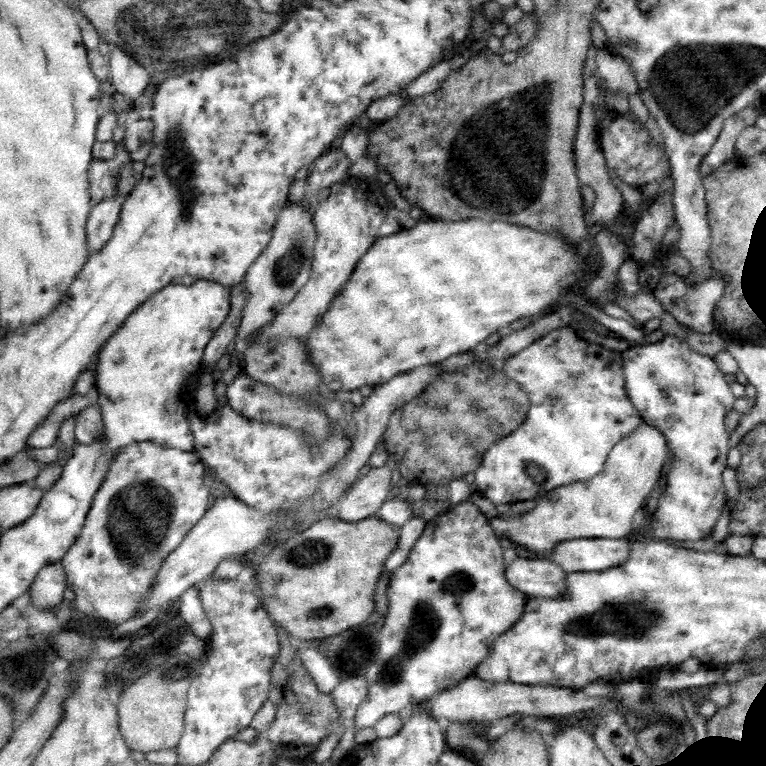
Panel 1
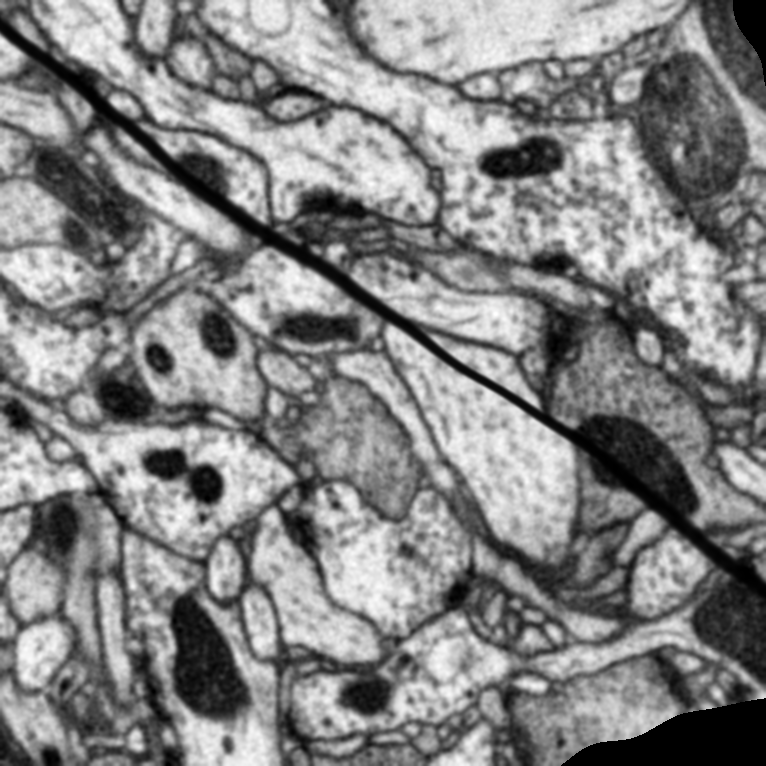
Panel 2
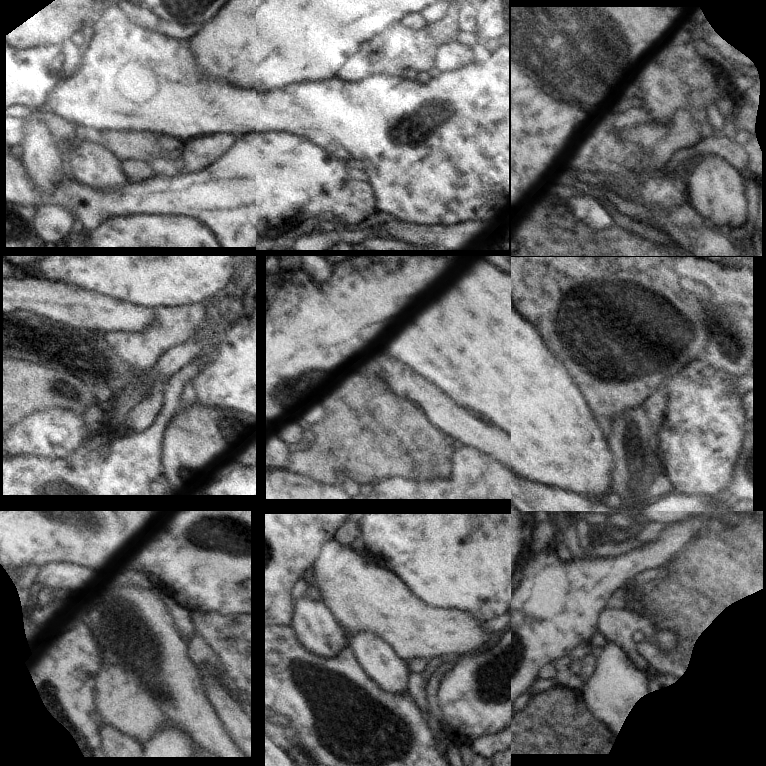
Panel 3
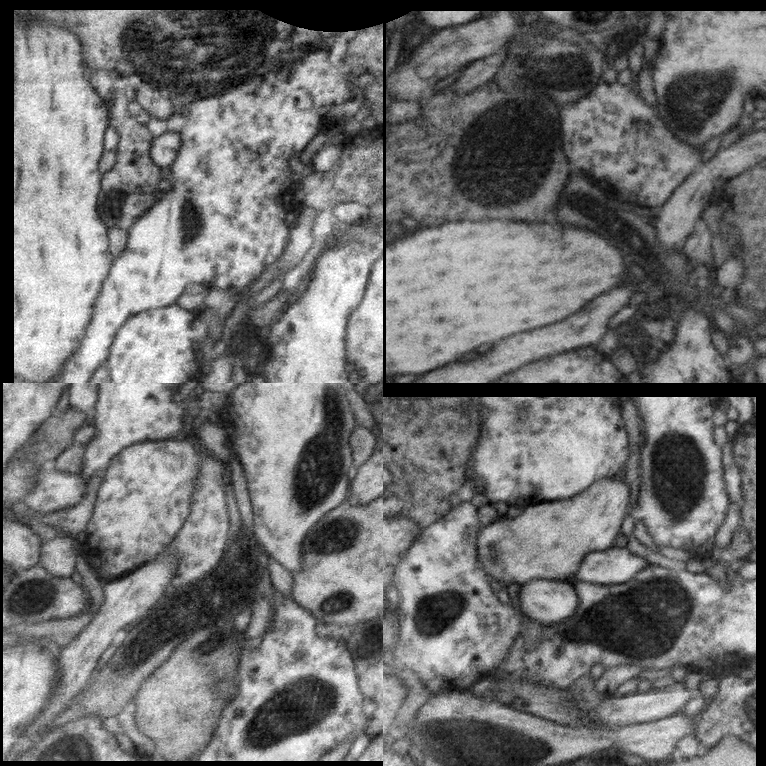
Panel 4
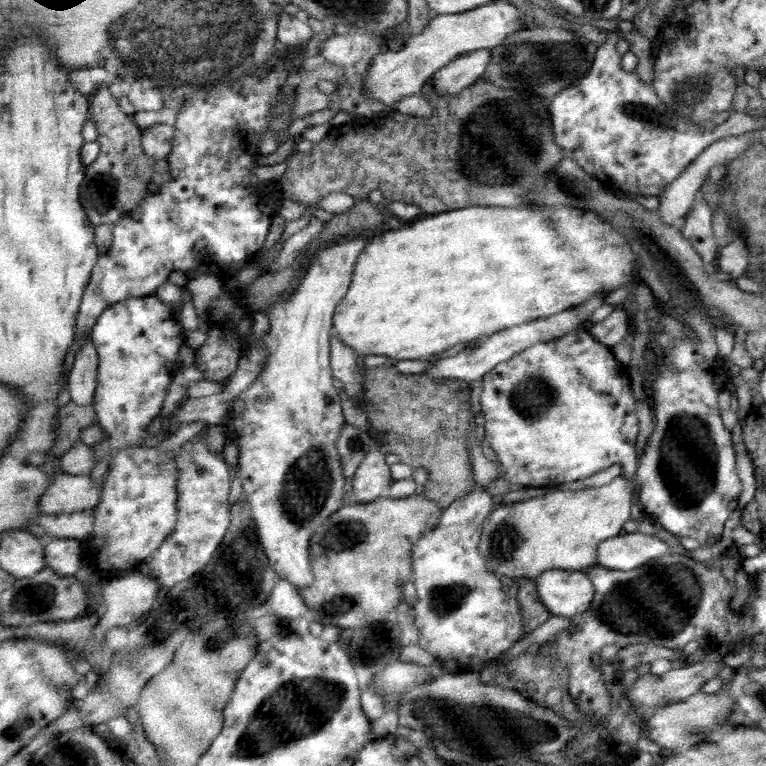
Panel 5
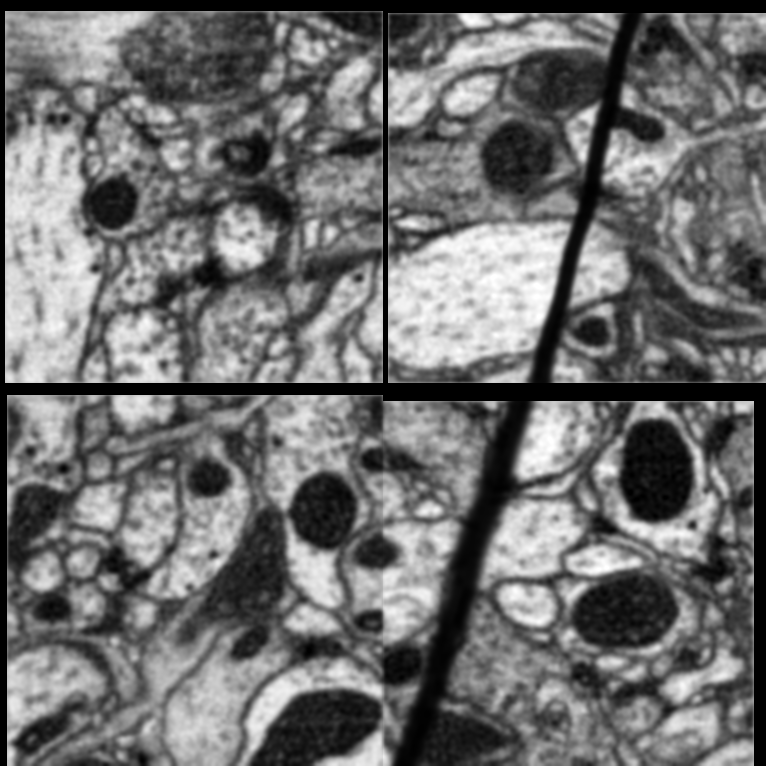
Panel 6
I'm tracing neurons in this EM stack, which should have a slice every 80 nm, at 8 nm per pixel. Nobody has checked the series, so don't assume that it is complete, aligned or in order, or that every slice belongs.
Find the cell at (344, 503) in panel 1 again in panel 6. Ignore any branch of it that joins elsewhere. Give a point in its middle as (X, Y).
(386, 495)

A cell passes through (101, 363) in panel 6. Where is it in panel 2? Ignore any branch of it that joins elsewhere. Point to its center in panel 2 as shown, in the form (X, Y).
(290, 105)

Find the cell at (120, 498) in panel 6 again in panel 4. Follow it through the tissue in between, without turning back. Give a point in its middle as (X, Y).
(55, 492)

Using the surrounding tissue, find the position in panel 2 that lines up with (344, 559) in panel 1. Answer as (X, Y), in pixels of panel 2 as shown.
(213, 364)

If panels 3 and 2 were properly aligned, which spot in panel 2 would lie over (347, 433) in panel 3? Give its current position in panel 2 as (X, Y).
(331, 428)

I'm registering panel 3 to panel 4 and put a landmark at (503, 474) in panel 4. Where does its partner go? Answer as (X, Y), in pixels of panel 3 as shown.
(396, 528)

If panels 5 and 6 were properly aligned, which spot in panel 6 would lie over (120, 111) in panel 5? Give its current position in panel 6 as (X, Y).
(130, 123)

